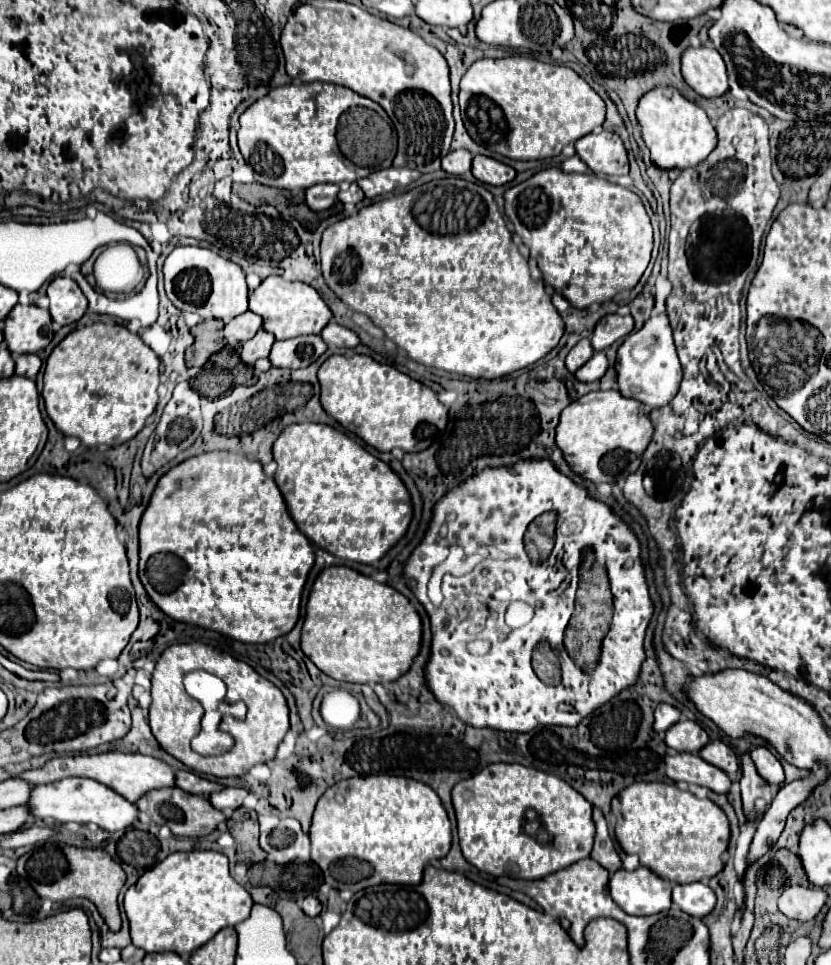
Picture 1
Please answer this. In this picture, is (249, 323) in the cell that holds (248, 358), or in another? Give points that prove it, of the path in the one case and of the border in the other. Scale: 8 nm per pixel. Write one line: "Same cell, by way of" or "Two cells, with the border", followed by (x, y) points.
Two cells, with the border (244, 343), (251, 340), (251, 338), (253, 338), (253, 336), (256, 336), (257, 332), (259, 332), (259, 330), (262, 329)

